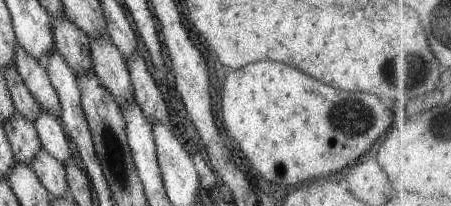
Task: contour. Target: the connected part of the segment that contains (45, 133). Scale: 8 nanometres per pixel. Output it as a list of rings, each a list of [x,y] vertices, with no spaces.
[[[41,109],[34,121],[34,128],[42,148],[59,161],[59,164],[65,166],[71,159],[72,152],[69,149],[64,129],[61,128],[57,119],[53,113]]]

